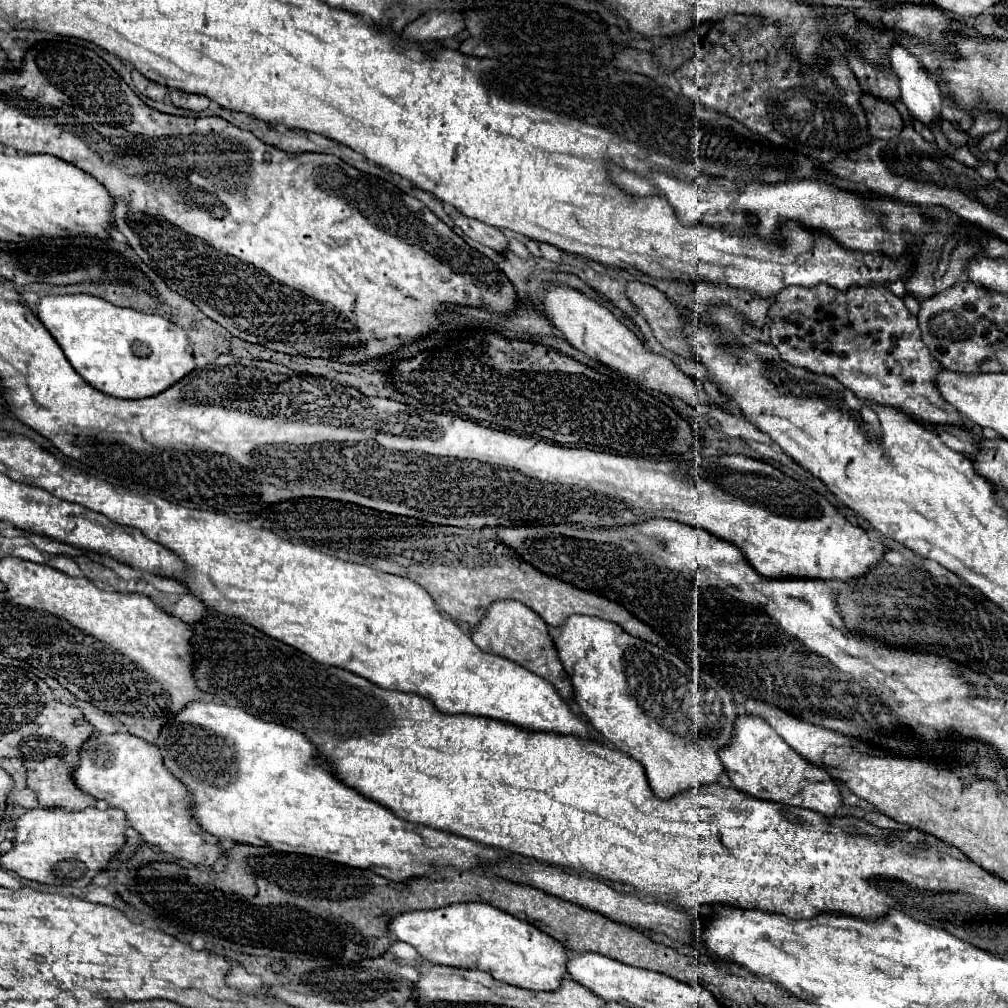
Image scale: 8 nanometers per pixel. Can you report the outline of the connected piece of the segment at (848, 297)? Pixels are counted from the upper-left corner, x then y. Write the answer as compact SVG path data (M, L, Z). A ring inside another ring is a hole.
M820 284L818 288L784 288L768 310L766 326L770 328L772 346L780 352L786 364L806 368L820 376L832 374L862 400L892 406L914 418L936 424L962 418L958 410L950 408L950 404L946 404L946 400L942 400L934 388L934 372L938 372L942 366L924 346L916 316L912 316L902 298L894 296L886 286L852 286L846 294L838 292L836 288L826 288L826 284Z

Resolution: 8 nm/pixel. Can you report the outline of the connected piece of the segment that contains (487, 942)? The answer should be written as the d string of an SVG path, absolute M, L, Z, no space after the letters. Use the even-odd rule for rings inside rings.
M482 902L404 912L404 916L396 916L390 922L388 930L398 940L412 944L430 964L490 972L496 980L526 990L554 992L568 974L568 950L558 940L546 936L532 924Z

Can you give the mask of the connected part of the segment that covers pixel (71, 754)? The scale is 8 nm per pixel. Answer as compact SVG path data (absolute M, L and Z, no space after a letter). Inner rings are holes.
M82 716L74 722L74 728L66 728L66 732L48 732L48 736L42 736L46 740L46 756L44 760L26 760L24 766L28 768L28 784L38 794L42 808L64 808L64 810L84 810L88 806L96 806L96 798L82 792L72 778L72 772L78 766L80 760L80 748L84 742L94 734L92 724L82 724Z

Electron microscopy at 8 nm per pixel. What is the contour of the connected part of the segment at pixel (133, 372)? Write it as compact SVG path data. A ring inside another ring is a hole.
M72 294L72 296L44 296L40 304L36 306L36 314L40 322L48 328L48 332L56 338L60 348L64 350L66 358L74 366L74 370L94 388L98 388L104 394L110 394L114 398L150 398L160 394L162 390L170 388L178 380L182 380L186 374L190 374L196 368L194 356L190 352L190 340L186 332L162 318L152 314L142 314L130 308L118 308L106 300L98 300L94 296L86 294Z

